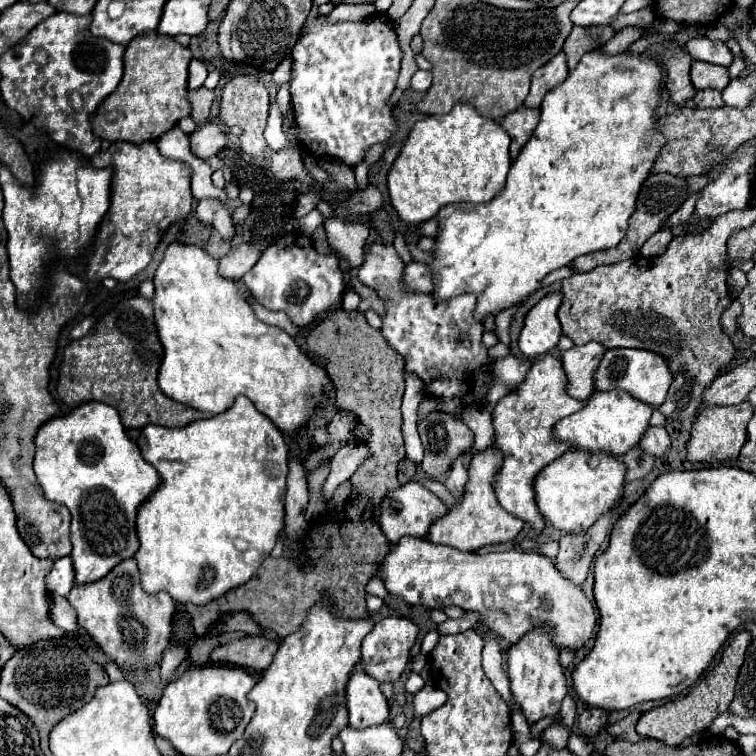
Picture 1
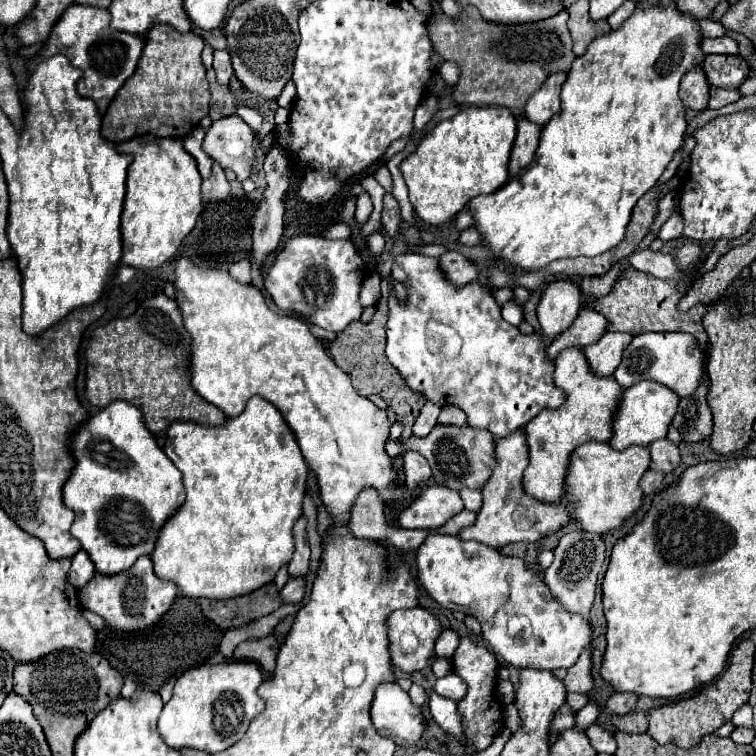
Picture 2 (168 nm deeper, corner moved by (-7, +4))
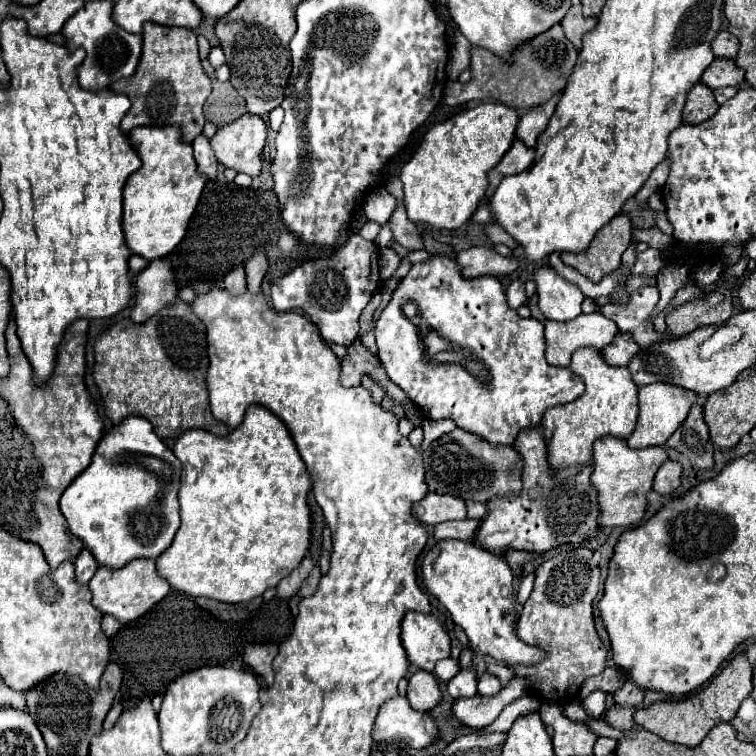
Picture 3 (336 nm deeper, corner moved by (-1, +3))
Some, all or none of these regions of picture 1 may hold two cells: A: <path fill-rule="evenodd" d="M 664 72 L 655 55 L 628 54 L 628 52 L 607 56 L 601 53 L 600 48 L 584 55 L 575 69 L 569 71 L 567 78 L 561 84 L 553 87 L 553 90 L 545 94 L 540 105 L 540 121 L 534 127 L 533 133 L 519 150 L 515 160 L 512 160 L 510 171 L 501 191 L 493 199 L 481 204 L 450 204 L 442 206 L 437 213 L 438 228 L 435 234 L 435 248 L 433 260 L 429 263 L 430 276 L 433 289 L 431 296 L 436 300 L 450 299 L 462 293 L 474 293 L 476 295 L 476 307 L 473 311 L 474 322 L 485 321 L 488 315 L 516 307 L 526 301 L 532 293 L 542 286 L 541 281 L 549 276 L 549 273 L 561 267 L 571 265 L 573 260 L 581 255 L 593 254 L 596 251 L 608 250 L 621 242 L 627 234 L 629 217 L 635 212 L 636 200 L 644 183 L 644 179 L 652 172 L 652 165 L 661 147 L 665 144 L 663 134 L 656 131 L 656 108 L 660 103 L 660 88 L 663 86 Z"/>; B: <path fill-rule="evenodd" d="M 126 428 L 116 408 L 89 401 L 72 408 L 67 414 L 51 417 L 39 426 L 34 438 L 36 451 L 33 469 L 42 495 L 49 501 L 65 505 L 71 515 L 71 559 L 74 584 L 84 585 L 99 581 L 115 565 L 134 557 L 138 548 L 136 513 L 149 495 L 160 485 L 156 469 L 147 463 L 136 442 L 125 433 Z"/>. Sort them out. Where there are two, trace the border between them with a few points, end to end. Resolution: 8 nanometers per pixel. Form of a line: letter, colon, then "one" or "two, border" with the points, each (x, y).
A: one
B: one

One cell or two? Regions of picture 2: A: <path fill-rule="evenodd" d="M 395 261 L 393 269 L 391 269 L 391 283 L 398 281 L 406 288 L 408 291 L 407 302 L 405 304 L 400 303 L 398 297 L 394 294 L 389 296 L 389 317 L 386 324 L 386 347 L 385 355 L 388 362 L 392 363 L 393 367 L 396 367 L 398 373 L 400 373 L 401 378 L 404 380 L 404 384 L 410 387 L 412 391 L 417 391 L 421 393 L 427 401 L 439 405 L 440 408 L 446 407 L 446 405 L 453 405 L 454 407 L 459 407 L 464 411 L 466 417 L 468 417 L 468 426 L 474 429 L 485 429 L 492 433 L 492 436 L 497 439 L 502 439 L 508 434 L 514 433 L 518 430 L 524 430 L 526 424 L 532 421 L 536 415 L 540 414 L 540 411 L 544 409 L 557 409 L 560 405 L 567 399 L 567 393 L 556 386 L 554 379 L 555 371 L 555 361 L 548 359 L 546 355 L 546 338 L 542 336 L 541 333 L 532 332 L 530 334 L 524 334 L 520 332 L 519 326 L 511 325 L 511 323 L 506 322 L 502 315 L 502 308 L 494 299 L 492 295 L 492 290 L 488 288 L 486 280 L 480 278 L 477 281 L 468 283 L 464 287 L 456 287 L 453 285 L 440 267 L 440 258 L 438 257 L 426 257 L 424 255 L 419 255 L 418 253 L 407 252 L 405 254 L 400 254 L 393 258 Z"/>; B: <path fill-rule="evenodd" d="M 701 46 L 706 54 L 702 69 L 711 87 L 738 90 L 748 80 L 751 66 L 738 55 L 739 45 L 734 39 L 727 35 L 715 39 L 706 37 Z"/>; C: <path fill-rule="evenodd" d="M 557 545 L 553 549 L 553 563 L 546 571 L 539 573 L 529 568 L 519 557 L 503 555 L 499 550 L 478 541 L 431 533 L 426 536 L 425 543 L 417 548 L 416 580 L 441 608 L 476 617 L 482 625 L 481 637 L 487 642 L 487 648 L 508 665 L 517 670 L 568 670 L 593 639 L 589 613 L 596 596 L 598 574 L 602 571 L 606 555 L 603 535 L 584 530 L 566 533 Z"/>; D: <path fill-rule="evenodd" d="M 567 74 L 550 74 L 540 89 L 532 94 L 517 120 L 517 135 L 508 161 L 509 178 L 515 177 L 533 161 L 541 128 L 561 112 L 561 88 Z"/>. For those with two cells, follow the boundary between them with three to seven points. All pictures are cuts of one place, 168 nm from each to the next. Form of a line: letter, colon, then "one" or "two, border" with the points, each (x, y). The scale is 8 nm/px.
A: one
B: two, border (706, 55), (708, 53), (737, 55)
C: two, border (542, 573), (543, 582), (552, 596), (570, 613), (579, 614), (589, 623)
D: two, border (523, 115), (525, 118), (535, 122), (540, 128)

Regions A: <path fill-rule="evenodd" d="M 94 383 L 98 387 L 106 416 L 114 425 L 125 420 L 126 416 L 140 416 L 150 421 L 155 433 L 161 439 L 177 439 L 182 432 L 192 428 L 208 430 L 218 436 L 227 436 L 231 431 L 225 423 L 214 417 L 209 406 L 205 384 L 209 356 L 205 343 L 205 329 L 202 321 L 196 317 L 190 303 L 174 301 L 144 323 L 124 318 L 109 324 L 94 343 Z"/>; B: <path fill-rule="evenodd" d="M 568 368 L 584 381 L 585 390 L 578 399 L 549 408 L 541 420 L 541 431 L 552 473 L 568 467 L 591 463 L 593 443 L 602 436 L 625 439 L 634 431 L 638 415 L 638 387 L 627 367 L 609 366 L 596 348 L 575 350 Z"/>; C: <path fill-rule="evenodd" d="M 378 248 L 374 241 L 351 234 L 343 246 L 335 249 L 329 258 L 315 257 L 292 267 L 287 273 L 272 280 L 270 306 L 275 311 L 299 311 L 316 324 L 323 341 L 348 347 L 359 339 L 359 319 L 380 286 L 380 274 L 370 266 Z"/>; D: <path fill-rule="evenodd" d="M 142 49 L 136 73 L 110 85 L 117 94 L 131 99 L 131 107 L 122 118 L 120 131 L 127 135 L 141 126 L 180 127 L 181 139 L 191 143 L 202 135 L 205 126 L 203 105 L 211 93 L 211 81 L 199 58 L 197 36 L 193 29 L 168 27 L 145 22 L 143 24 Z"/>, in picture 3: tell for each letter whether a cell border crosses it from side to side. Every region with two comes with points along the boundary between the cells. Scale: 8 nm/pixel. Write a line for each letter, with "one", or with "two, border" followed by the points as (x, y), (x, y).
A: one
B: one
C: one
D: one

